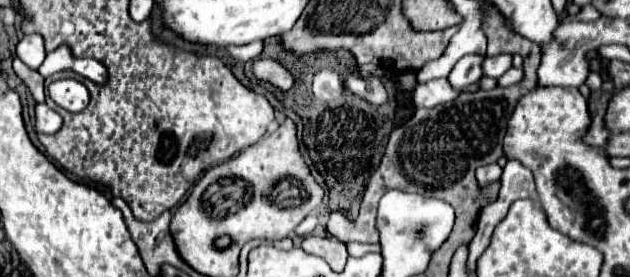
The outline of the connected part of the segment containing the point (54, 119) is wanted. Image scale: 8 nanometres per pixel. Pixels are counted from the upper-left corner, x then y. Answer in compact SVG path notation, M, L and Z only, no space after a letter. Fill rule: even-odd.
M45 103L36 105L35 117L38 133L56 133L62 125L62 117L56 111L52 111Z

